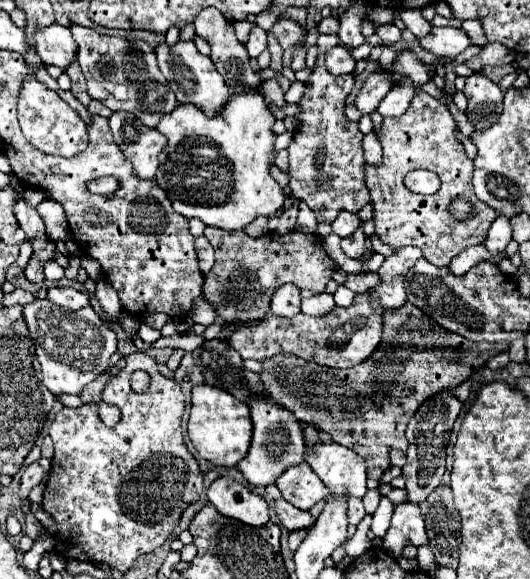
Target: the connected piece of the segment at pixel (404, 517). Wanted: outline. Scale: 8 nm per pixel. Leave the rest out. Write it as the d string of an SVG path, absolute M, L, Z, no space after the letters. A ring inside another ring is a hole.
M410 502L396 504L392 524L384 536L384 548L390 554L398 556L406 544L422 546L426 542L428 542L428 538L426 538L420 506L410 504Z

